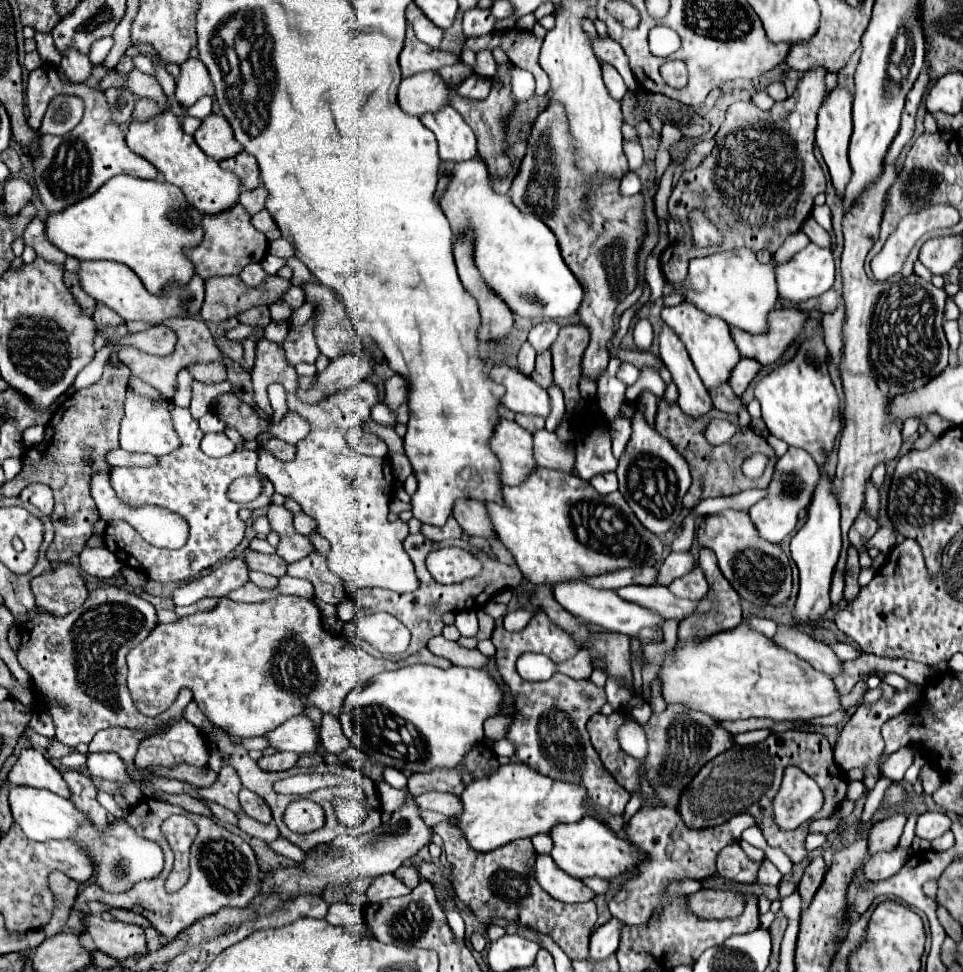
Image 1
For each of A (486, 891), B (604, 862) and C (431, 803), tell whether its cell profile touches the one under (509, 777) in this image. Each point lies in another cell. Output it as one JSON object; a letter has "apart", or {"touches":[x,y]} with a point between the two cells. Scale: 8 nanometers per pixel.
{"A":{"touches":[486,851]},"B":{"touches":[570,822]},"C":{"touches":[460,807]}}

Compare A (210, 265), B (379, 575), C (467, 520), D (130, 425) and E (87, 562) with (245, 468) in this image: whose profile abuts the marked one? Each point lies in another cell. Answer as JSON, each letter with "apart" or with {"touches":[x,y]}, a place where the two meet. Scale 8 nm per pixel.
{"A":"apart","B":{"touches":[257,462]},"C":"apart","D":{"touches":[175,431]},"E":{"touches":[114,554]}}

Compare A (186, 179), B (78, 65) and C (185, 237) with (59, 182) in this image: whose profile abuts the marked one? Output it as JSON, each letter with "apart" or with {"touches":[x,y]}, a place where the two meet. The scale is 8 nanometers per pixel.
{"A":{"touches":[140,155]},"B":{"touches":[76,82]},"C":{"touches":[101,186]}}

